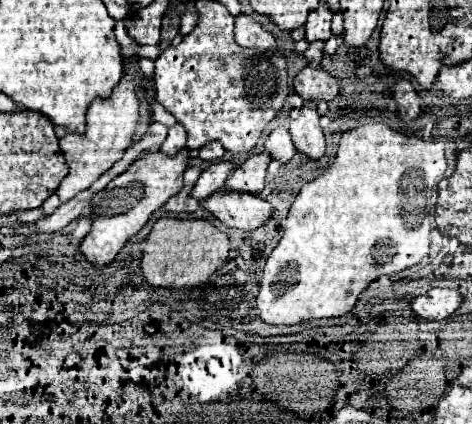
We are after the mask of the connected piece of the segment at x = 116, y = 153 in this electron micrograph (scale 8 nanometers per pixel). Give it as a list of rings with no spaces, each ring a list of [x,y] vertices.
[[[125,65],[125,75],[115,87],[109,99],[95,99],[87,111],[87,131],[85,135],[65,135],[61,139],[61,153],[69,167],[67,177],[61,181],[57,195],[61,203],[73,199],[79,191],[89,189],[105,171],[113,167],[123,157],[123,151],[131,145],[135,125],[139,119],[139,97],[135,95],[137,79],[131,75],[133,69]]]

